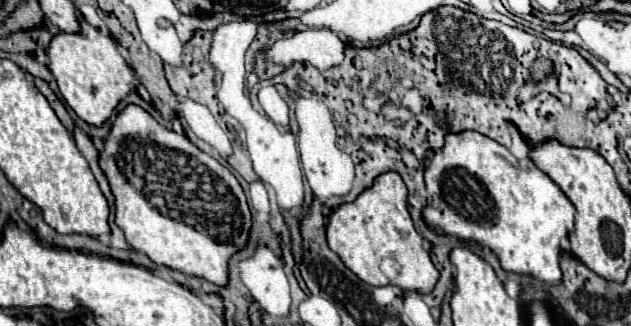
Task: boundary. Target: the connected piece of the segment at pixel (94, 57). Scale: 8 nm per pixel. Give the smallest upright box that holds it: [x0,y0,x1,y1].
[46,17,134,125]

